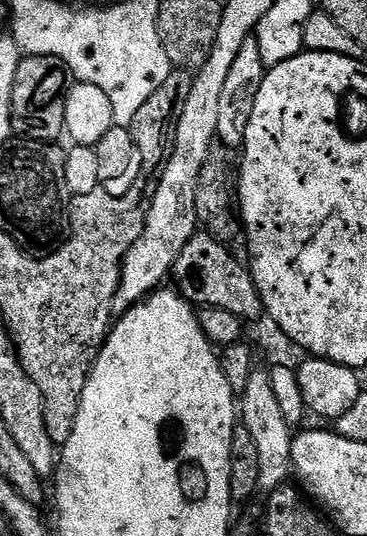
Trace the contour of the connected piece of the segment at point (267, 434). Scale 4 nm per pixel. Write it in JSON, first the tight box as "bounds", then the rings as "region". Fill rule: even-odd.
{"bounds":[239,371,295,491],"region":[[[255,371],[251,379],[247,379],[247,387],[239,395],[239,421],[247,427],[247,431],[251,431],[251,439],[255,439],[255,447],[259,451],[260,488],[273,491],[284,486],[288,482],[285,480],[291,477],[291,447],[295,433],[287,420],[283,419],[282,408],[275,399],[268,372]]]}

